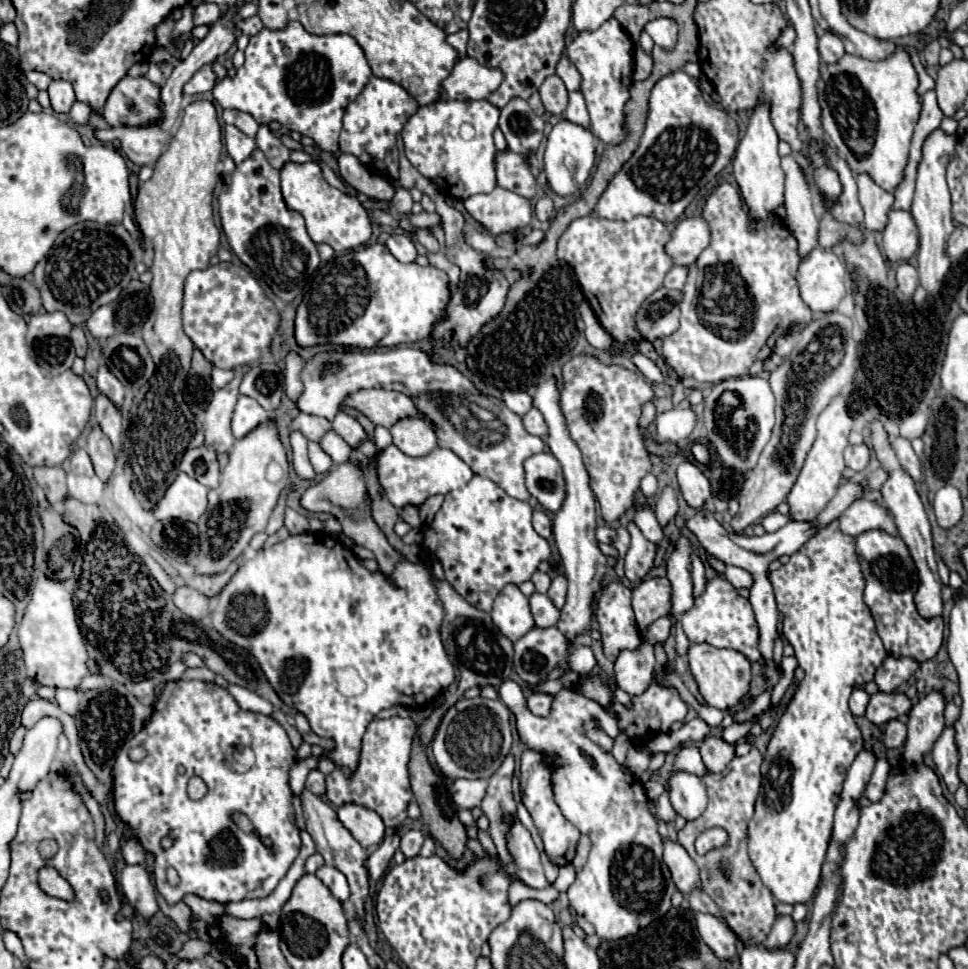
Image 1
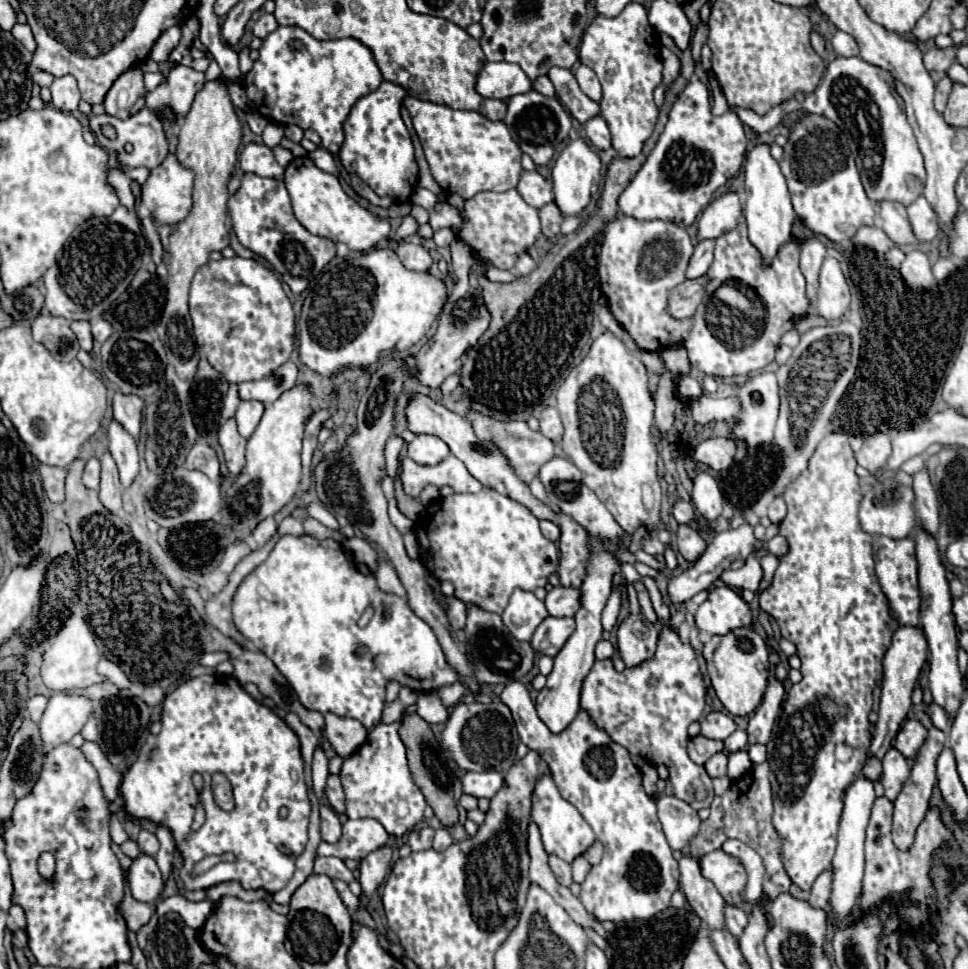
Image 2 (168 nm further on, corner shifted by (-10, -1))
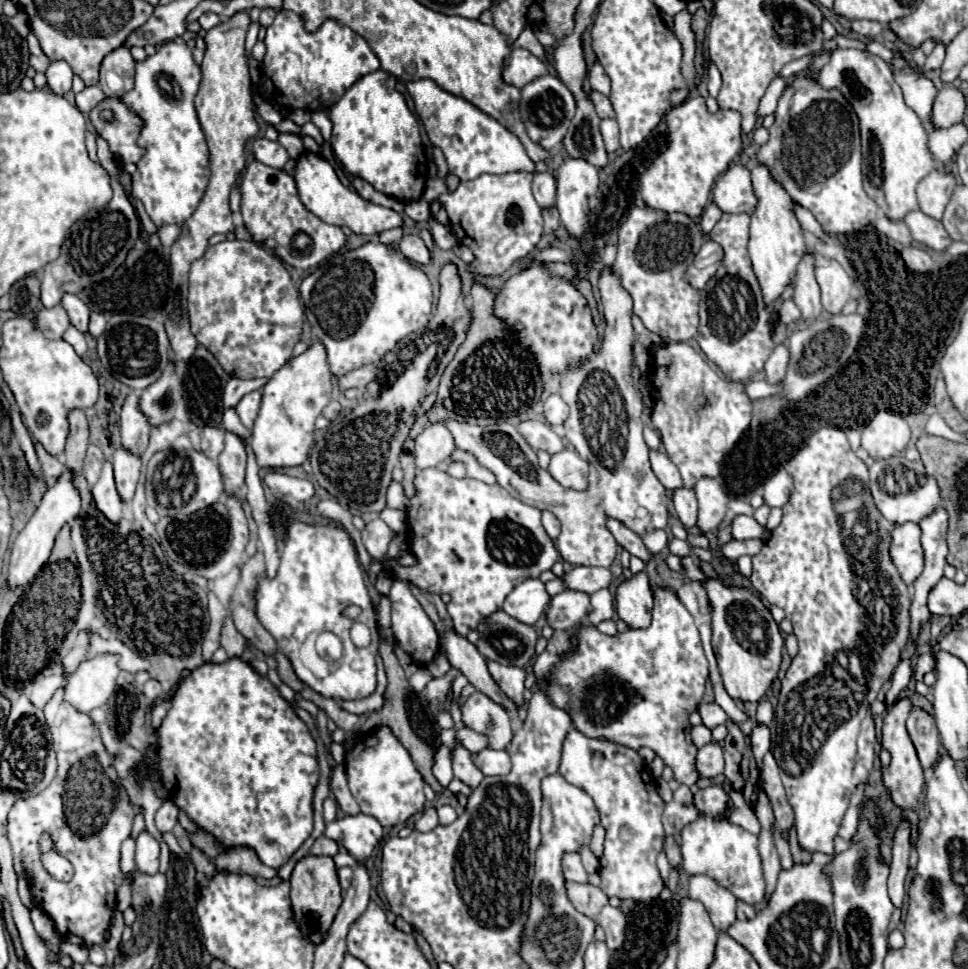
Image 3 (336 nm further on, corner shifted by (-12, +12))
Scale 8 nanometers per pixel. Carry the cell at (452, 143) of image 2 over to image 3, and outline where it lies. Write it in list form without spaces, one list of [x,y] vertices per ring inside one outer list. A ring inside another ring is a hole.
[[[432,79],[408,81],[406,89],[414,99],[416,113],[424,123],[424,129],[432,145],[442,149],[450,173],[456,175],[460,181],[470,181],[484,173],[512,173],[512,171],[534,173],[536,171],[534,161],[528,157],[520,139],[510,129],[500,125],[494,117],[486,115],[476,105],[472,105],[470,101],[440,89]]]

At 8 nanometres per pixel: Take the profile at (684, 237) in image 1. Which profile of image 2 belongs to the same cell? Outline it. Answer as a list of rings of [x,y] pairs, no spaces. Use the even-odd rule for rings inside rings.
[[[726,192],[712,200],[698,218],[698,240],[718,238],[742,222],[742,204],[736,192]]]

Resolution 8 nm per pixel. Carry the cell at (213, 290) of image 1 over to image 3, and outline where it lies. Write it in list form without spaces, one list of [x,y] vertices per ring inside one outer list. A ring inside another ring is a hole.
[[[222,241],[212,245],[204,257],[192,263],[190,291],[188,291],[188,315],[192,333],[220,361],[222,369],[232,377],[272,377],[292,355],[294,345],[300,341],[304,309],[298,299],[298,291],[282,265],[282,261],[268,253],[254,241]]]

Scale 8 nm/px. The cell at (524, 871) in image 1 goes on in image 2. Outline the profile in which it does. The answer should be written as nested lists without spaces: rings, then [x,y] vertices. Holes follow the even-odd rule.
[[[550,856],[550,868],[552,868],[552,872],[560,884],[564,884],[564,886],[572,884],[572,872],[570,872],[568,862],[562,862],[558,856]]]

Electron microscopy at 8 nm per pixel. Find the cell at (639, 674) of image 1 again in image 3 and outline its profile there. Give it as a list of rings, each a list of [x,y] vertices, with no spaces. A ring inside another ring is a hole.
[[[646,571],[624,581],[616,591],[616,613],[630,629],[646,629],[652,621],[654,597]]]

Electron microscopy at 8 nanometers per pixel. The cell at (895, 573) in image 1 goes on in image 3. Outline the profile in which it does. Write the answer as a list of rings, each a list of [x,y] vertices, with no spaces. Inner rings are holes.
[[[918,523],[894,525],[892,529],[890,557],[906,585],[912,585],[924,569],[924,551],[920,545],[920,537],[922,531]]]

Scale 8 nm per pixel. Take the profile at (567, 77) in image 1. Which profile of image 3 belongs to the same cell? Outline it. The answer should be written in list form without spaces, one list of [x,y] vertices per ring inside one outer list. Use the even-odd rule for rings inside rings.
[[[594,63],[588,67],[588,83],[594,91],[600,91],[604,95],[610,93],[610,77],[606,75],[606,71],[600,63]]]

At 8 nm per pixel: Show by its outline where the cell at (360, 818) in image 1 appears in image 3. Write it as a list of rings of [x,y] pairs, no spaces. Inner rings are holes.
[[[346,815],[326,825],[326,837],[334,839],[338,845],[344,845],[352,857],[366,861],[374,847],[380,843],[384,831],[382,825],[372,815]]]

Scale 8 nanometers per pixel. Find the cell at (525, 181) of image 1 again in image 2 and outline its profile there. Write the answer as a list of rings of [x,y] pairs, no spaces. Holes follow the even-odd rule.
[[[522,172],[522,178],[518,182],[518,192],[520,196],[532,206],[532,208],[542,208],[544,204],[552,202],[552,184],[542,178],[538,172]]]

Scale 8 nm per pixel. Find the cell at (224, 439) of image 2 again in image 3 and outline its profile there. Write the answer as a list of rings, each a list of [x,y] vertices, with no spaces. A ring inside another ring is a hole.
[[[226,431],[226,447],[218,457],[228,495],[240,493],[246,475],[246,441],[232,431]]]

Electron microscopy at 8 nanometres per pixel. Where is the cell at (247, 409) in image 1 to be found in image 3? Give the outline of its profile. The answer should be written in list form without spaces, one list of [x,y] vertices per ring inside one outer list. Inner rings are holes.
[[[252,391],[252,393],[244,395],[240,399],[240,403],[236,405],[236,413],[240,415],[244,427],[252,429],[252,423],[254,423],[256,415],[258,415],[258,409],[260,409],[260,401],[262,401],[262,393],[260,391]]]

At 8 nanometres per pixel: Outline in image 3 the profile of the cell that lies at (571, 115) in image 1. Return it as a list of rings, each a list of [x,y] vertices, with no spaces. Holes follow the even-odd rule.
[[[602,119],[600,121],[600,131],[606,143],[606,151],[608,153],[616,153],[620,149],[620,141],[618,141],[618,123],[616,119]]]

